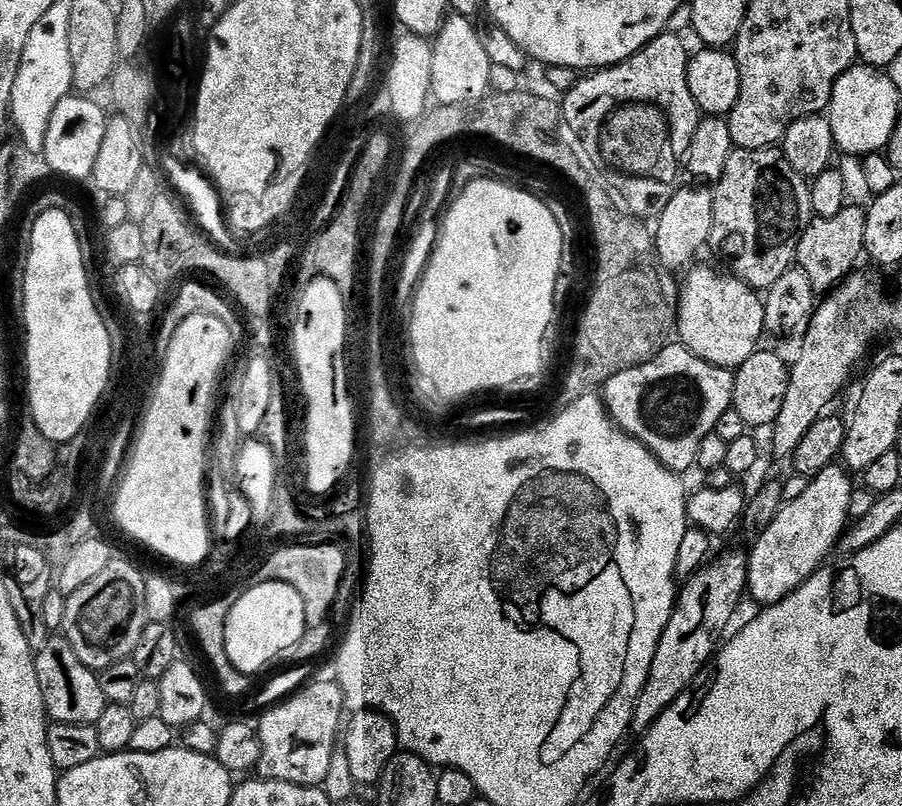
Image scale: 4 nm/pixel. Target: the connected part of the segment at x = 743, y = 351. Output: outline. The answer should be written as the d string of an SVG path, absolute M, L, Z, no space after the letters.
M712 268L687 269L688 277L684 280L684 289L678 292L678 311L676 313L676 326L679 343L693 352L700 359L712 363L714 367L735 370L746 362L761 347L760 335L766 330L765 301L757 289L750 287L745 280L736 276L715 272Z

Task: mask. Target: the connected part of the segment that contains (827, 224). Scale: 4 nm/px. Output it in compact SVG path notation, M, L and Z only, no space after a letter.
M845 206L834 217L813 219L812 225L802 234L803 247L796 254L798 268L809 275L817 293L828 294L841 282L853 275L860 256L865 255L864 235L866 234L867 211L863 207Z

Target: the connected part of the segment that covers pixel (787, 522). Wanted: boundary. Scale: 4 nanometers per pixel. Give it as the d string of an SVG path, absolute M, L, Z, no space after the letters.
M839 463L830 465L826 470L819 472L817 476L809 479L806 490L798 498L784 502L780 512L772 521L762 528L761 536L757 538L756 545L750 548L748 560L748 587L754 599L760 606L776 604L779 600L785 600L791 592L797 590L807 582L809 578L825 567L828 555L837 551L840 537L849 527L848 515L852 512L852 477L847 467Z

